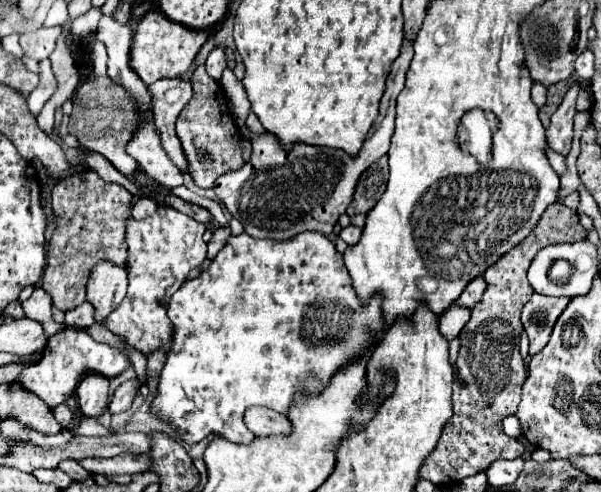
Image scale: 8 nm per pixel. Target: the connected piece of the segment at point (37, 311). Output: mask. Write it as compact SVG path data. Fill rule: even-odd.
M35 287L35 291L31 293L29 299L23 301L23 309L25 309L25 315L29 319L35 319L43 325L45 333L47 335L55 335L57 331L61 331L65 325L53 321L51 317L51 297L41 289L41 287Z

